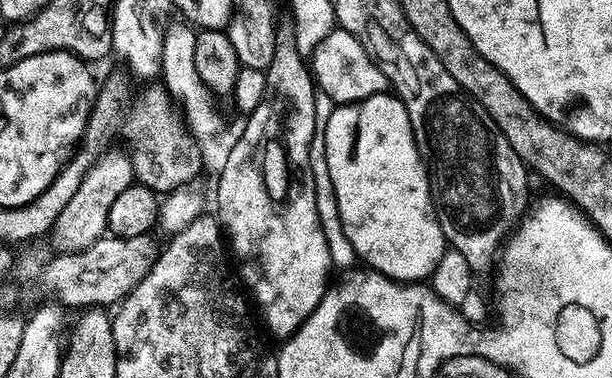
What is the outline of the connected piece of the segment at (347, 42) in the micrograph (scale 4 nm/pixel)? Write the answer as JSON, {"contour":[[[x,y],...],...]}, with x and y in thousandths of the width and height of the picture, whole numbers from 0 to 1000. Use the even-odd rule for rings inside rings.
{"contour":[[[547,71],[505,148],[507,188],[520,238],[538,251],[551,278],[583,272],[600,257],[627,249],[636,230],[631,198],[621,169],[608,156],[587,103],[567,79]]]}

